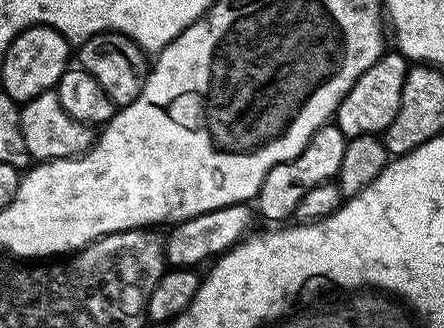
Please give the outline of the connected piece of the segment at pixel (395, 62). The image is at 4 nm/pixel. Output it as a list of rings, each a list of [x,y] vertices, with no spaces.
[[[386,51],[381,54],[381,58],[347,91],[347,95],[339,103],[335,114],[335,123],[339,131],[348,139],[359,135],[381,135],[386,127],[399,115],[399,99],[403,99],[403,83],[407,79],[411,65],[410,62],[399,51]]]

